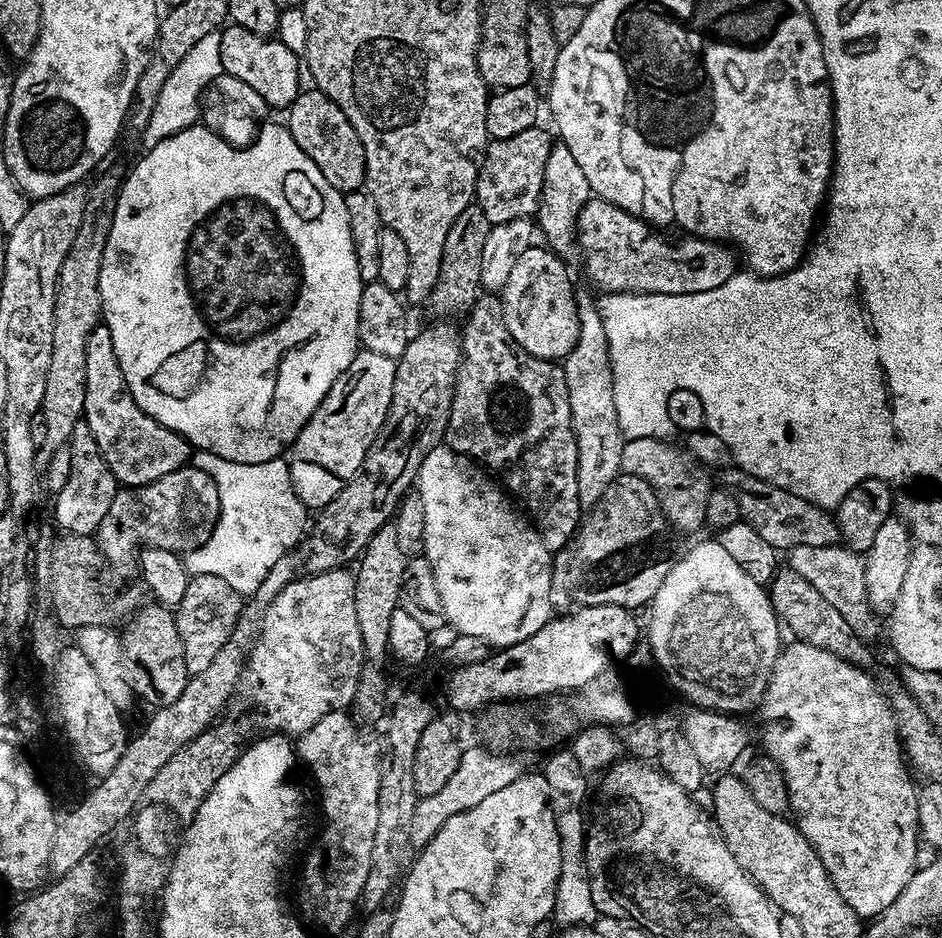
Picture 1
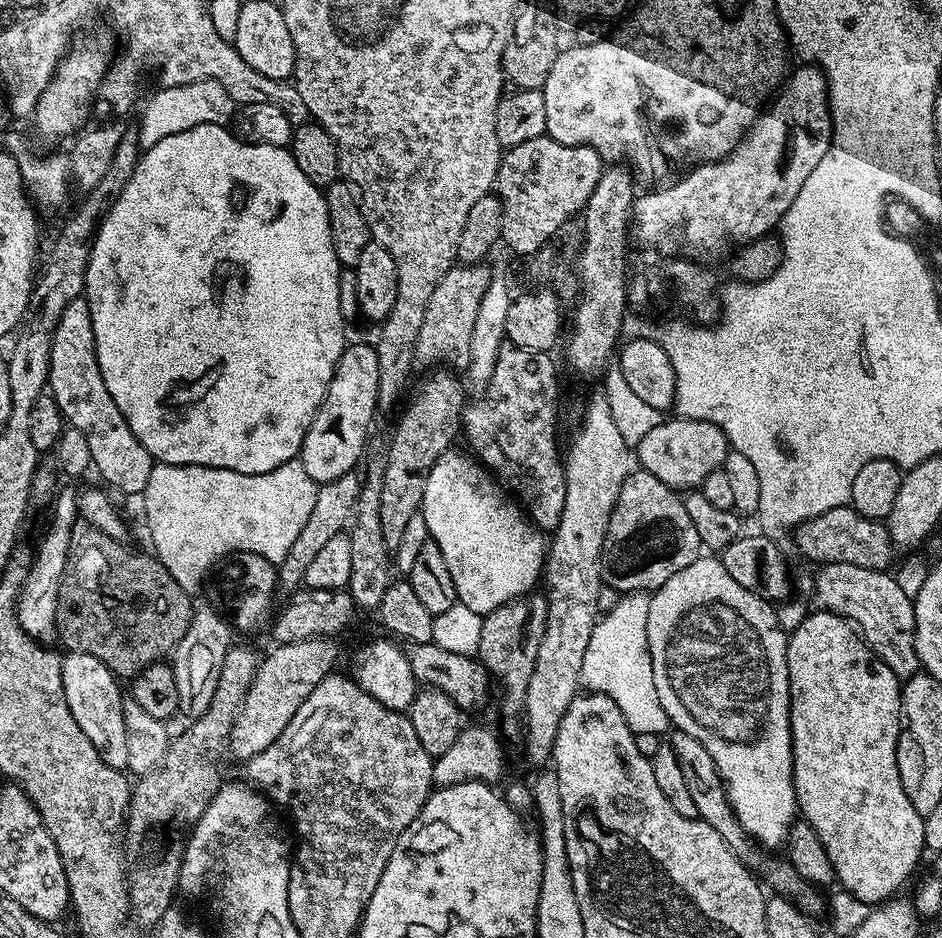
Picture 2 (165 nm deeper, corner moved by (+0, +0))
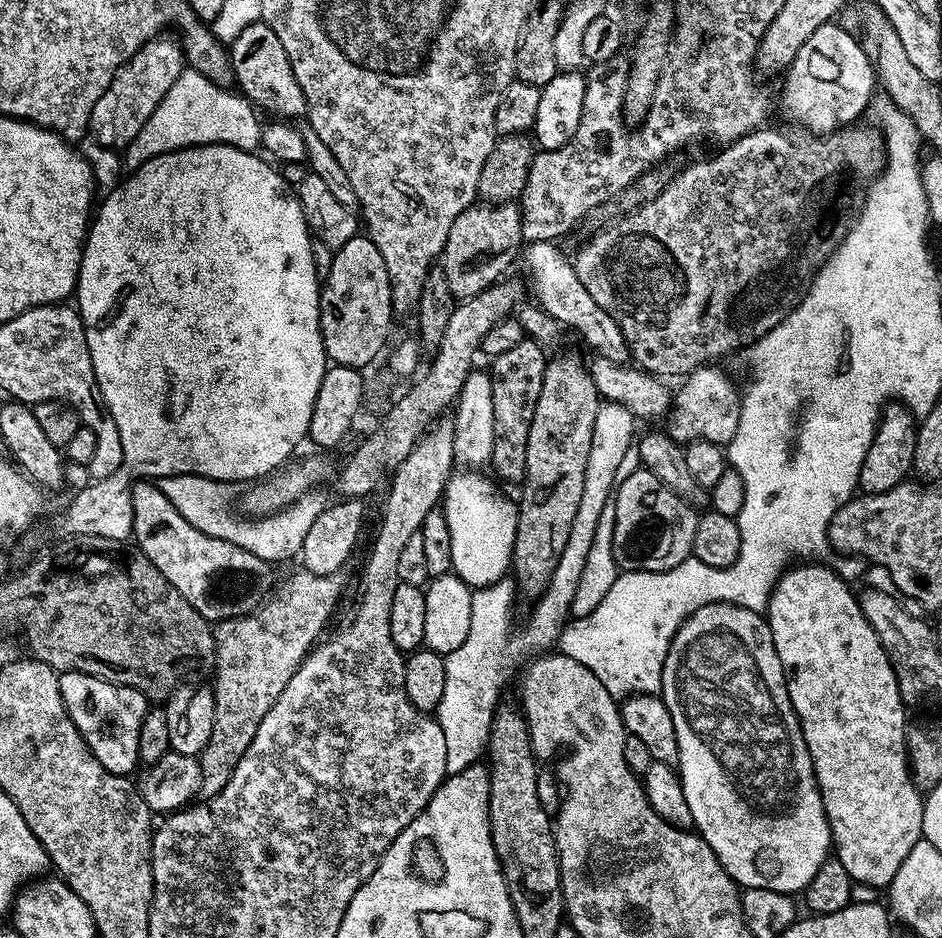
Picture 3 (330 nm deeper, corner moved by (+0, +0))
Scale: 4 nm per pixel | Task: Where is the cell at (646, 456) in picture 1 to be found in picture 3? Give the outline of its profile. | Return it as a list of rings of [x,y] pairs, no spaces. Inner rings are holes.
[[[720,366],[696,368],[688,376],[683,377],[680,389],[674,392],[674,407],[667,417],[666,431],[682,445],[693,444],[696,440],[714,442],[727,446],[734,434],[738,434],[740,425],[741,389],[723,372]]]

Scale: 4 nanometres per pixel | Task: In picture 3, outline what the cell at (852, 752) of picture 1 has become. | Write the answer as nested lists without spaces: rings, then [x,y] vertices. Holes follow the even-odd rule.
[[[804,562],[799,565],[801,568],[795,568],[796,566],[789,567],[787,571],[781,575],[780,579],[776,582],[776,587],[772,590],[772,595],[768,597],[766,601],[766,619],[770,626],[770,634],[774,638],[774,650],[778,650],[778,658],[782,662],[784,667],[784,677],[788,683],[788,693],[790,694],[790,702],[794,706],[796,711],[796,717],[800,719],[800,729],[802,734],[806,738],[806,746],[810,750],[810,758],[812,759],[812,765],[814,766],[814,774],[816,775],[816,781],[818,782],[818,790],[822,794],[822,802],[824,803],[824,809],[826,810],[826,818],[830,822],[830,830],[832,831],[832,846],[834,849],[834,856],[842,862],[842,866],[846,868],[846,873],[858,884],[865,884],[866,886],[874,887],[879,890],[887,889],[895,874],[898,873],[898,868],[902,866],[902,862],[905,861],[906,856],[913,849],[914,844],[919,842],[922,838],[922,806],[924,805],[924,796],[921,789],[917,788],[912,781],[912,774],[909,772],[909,760],[908,749],[905,748],[905,731],[906,721],[904,722],[904,711],[906,711],[906,705],[904,699],[900,697],[900,691],[898,690],[898,682],[894,678],[894,670],[890,666],[888,661],[888,655],[886,650],[882,646],[882,642],[878,638],[878,634],[874,630],[874,626],[870,626],[870,622],[866,618],[866,614],[862,614],[860,609],[860,602],[857,593],[851,592],[849,581],[844,580],[831,566],[824,562]]]

